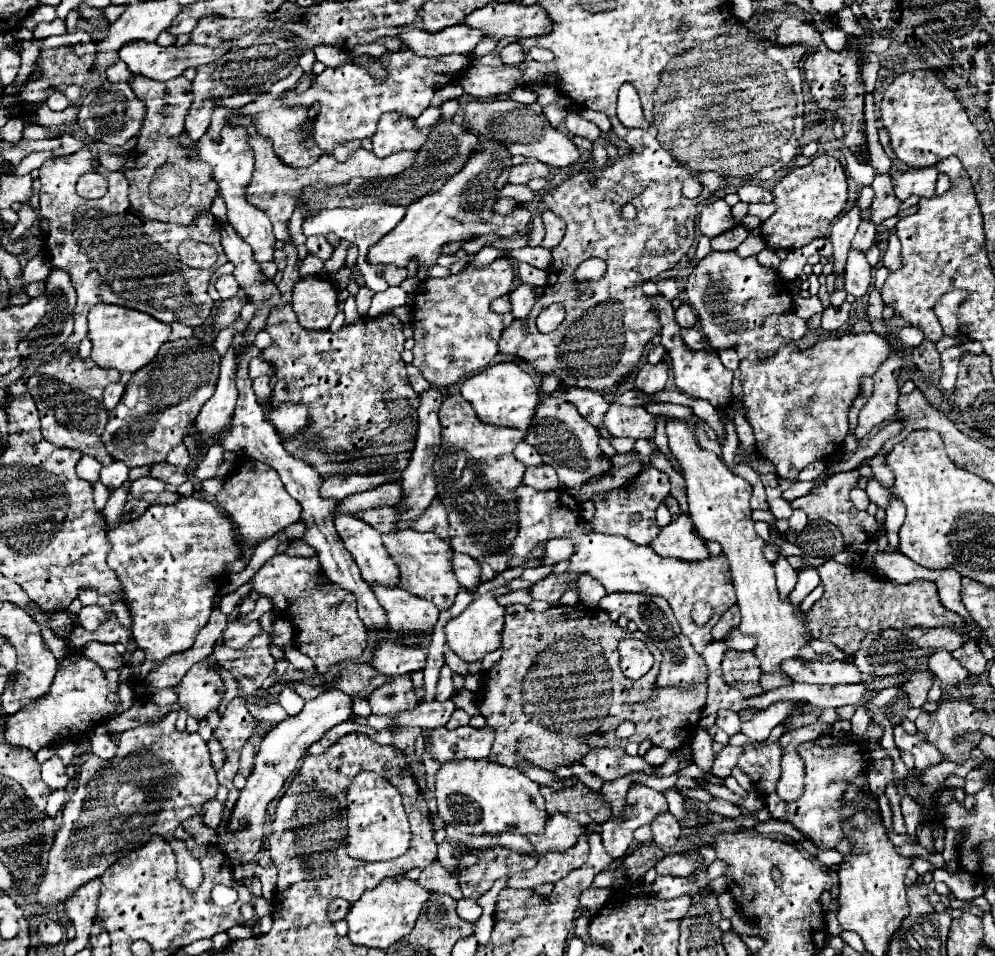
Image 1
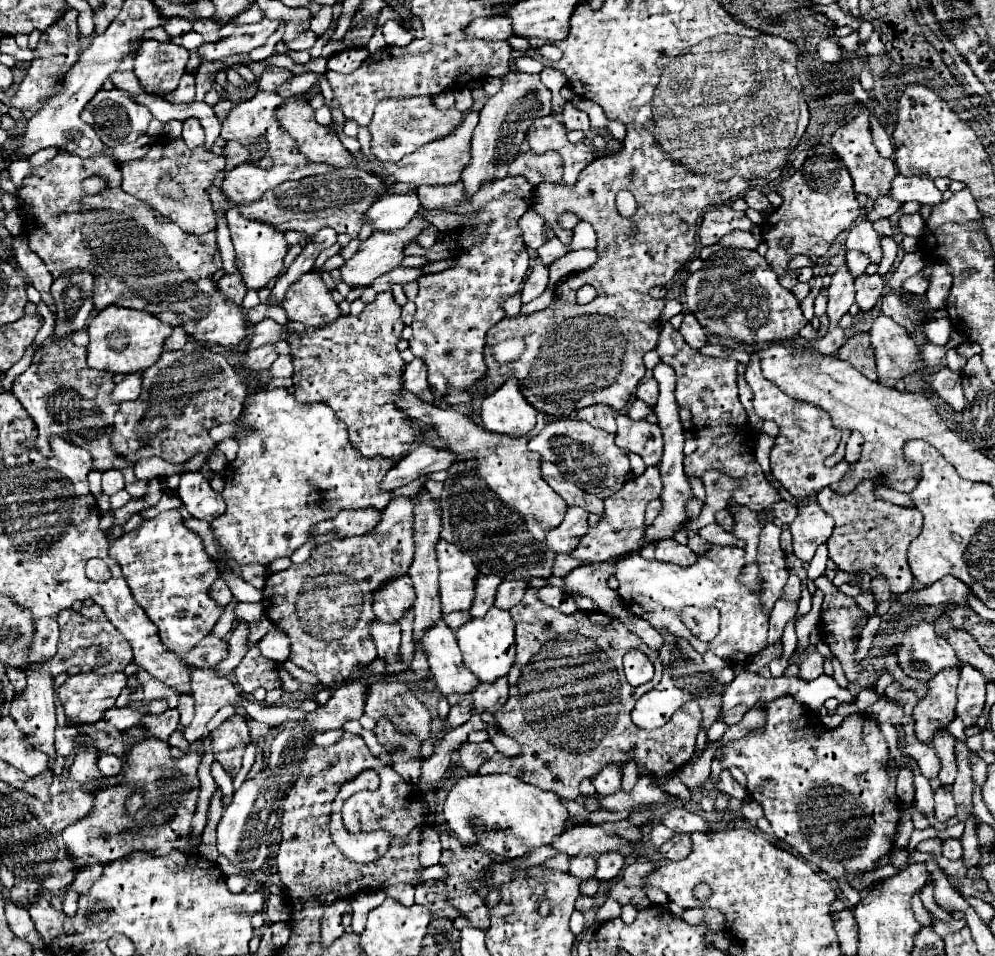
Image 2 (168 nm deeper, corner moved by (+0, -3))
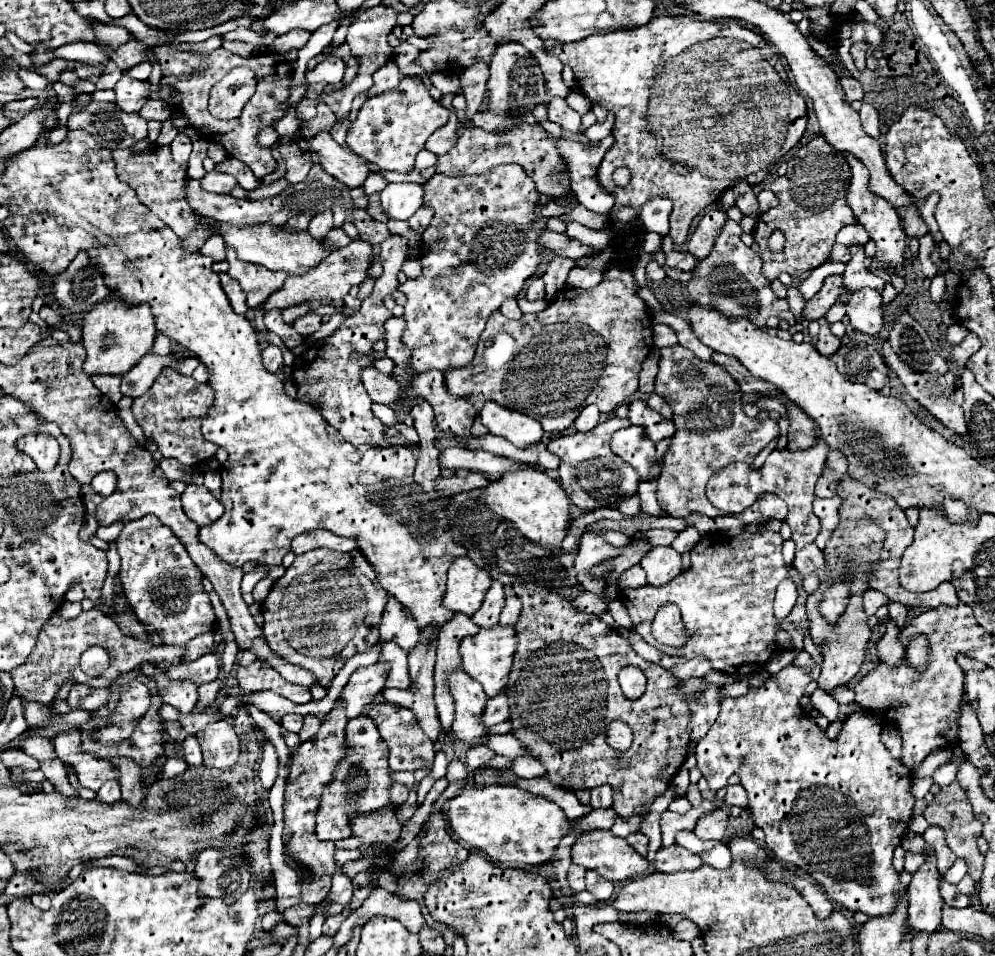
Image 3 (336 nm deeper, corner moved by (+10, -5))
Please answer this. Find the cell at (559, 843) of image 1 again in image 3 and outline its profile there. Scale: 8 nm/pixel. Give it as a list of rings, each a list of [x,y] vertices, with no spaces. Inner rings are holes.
[[[586,831],[572,845],[572,861],[584,869],[594,869],[610,881],[624,881],[642,875],[648,867],[646,857],[636,853],[626,839],[610,831]]]

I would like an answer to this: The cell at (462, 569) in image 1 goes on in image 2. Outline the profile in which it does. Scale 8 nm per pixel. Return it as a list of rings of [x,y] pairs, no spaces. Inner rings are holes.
[[[480,575],[476,579],[476,599],[472,603],[472,609],[470,613],[474,617],[482,617],[486,615],[486,611],[494,605],[494,595],[496,595],[496,589],[498,585],[502,583],[500,577],[488,577],[488,575]]]

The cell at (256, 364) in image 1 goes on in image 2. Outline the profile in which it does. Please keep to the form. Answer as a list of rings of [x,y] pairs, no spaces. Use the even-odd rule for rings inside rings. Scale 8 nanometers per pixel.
[[[188,341],[180,351],[164,351],[160,359],[146,371],[144,377],[144,393],[136,401],[124,401],[116,415],[112,447],[116,453],[124,453],[128,461],[138,461],[142,457],[158,455],[170,463],[186,463],[198,453],[210,453],[216,449],[216,441],[210,439],[208,431],[214,425],[236,421],[242,413],[242,401],[246,397],[246,389],[252,377],[232,369],[224,355],[206,349],[198,341]]]

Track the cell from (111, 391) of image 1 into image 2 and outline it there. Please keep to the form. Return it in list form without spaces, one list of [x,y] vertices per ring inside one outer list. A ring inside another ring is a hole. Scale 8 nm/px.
[[[132,373],[132,375],[126,375],[126,379],[114,387],[112,399],[118,403],[134,401],[134,399],[138,399],[140,393],[142,393],[142,375]]]

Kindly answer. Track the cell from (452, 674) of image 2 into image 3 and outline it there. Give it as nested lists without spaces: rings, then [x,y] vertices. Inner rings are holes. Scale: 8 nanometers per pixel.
[[[452,671],[446,677],[446,685],[456,703],[456,715],[452,721],[452,737],[476,745],[488,737],[488,729],[480,725],[480,713],[484,711],[486,693],[478,681],[464,671]]]

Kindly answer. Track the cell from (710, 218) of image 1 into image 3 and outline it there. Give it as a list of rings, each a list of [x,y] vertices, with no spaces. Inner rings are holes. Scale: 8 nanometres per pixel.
[[[710,209],[710,211],[698,221],[698,227],[696,227],[694,233],[690,235],[686,249],[688,249],[698,261],[704,259],[704,257],[708,257],[708,253],[710,253],[716,237],[722,233],[722,227],[724,227],[726,221],[728,221],[726,211],[722,211],[722,209]]]

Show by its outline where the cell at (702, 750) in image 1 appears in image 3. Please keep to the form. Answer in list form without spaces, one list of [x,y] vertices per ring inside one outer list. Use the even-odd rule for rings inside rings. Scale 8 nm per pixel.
[[[718,809],[702,815],[700,821],[696,823],[694,833],[702,839],[724,839],[726,823],[728,823],[728,813],[724,809]]]

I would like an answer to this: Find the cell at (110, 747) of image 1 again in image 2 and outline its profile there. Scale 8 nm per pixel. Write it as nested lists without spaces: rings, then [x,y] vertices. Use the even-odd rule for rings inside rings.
[[[100,753],[98,759],[98,767],[106,777],[116,777],[122,773],[122,761],[116,755],[108,755],[108,753]]]

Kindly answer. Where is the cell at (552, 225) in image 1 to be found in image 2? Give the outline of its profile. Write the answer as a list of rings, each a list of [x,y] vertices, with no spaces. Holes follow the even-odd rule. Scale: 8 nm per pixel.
[[[548,229],[546,235],[548,235],[550,239],[538,249],[538,257],[540,257],[540,261],[544,263],[544,267],[550,267],[554,261],[558,261],[560,257],[564,257],[570,249],[568,249],[566,245],[562,245],[558,237],[554,237],[554,231],[552,231],[552,229]]]

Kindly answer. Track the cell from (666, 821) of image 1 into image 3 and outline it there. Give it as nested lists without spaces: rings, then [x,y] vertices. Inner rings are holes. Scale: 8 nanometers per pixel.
[[[676,843],[670,847],[660,847],[654,857],[654,867],[656,867],[656,871],[662,871],[662,873],[698,869],[700,865],[702,865],[702,861],[700,861],[700,857],[696,857],[696,853],[690,853],[688,849],[680,847]]]

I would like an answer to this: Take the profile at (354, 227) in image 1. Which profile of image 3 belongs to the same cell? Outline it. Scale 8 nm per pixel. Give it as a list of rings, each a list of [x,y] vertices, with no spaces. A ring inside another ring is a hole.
[[[388,183],[380,193],[380,203],[388,219],[410,219],[422,207],[422,185]]]

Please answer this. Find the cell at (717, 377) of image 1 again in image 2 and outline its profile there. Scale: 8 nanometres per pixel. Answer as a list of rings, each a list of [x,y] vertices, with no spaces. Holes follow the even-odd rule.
[[[664,323],[660,331],[660,339],[656,345],[656,353],[662,363],[670,365],[676,371],[676,403],[678,407],[686,407],[692,413],[692,423],[697,437],[696,451],[684,457],[684,471],[688,477],[702,479],[702,475],[710,469],[722,471],[732,479],[744,481],[744,491],[734,491],[728,499],[730,503],[738,503],[740,507],[750,507],[754,511],[764,511],[770,505],[782,501],[780,493],[766,481],[762,467],[754,459],[752,447],[744,445],[754,433],[748,424],[748,413],[738,399],[737,362],[732,359],[714,359],[706,357],[700,351],[692,349],[682,335],[670,325]]]

